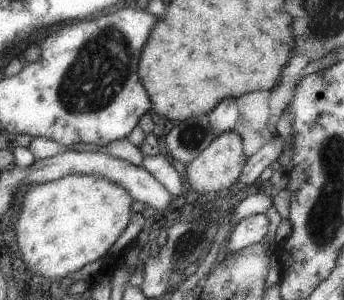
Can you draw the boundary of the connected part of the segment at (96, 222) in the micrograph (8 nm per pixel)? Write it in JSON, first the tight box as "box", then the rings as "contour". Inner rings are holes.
{"box":[16,175,134,284],"contour":[[[67,175],[46,183],[30,183],[24,194],[24,203],[16,221],[16,254],[22,258],[26,269],[41,284],[63,281],[73,272],[97,259],[105,258],[112,244],[128,227],[131,218],[130,205],[134,201],[118,184],[95,175]]]}

